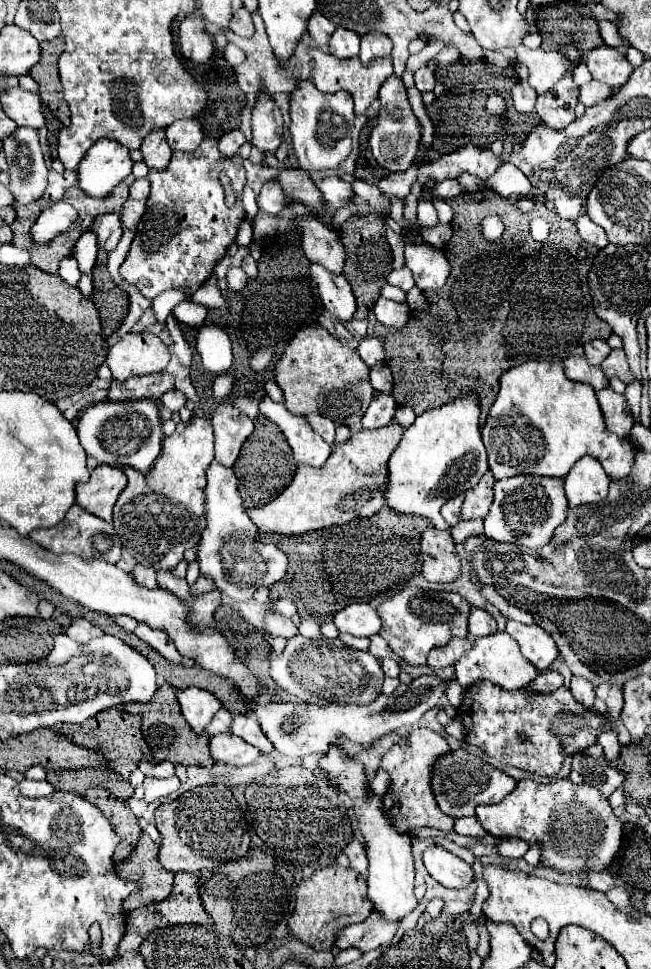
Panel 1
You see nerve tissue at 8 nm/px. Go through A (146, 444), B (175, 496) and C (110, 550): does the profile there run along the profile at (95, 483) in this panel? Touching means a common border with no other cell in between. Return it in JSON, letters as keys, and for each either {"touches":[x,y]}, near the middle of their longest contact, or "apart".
{"A":{"touches":[111,465]},"B":{"touches":[120,493]},"C":{"touches":[92,513]}}

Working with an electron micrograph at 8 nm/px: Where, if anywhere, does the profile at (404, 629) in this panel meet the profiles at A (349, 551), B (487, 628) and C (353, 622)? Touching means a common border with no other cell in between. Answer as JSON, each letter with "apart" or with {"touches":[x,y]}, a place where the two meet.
{"A":{"touches":[400,587]},"B":{"touches":[466,622]},"C":{"touches":[380,620]}}

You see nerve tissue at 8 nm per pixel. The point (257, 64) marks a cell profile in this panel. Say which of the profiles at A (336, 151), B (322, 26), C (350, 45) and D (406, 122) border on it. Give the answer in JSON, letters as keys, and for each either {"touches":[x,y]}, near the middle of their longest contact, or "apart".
{"A":{"touches":[327,91]},"B":{"touches":[319,47]},"C":{"touches":[341,57]},"D":{"touches":[382,84]}}

